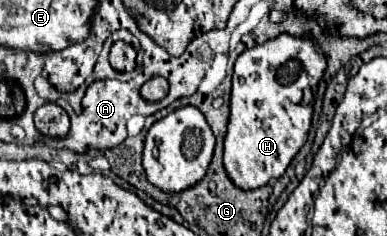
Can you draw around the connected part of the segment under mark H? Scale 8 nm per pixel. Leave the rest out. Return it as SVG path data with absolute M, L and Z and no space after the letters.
M279 34L241 52L235 62L231 116L225 136L225 170L235 186L253 190L265 186L271 178L283 176L293 156L305 144L313 104L303 102L303 90L317 90L327 70L327 56L313 38Z

